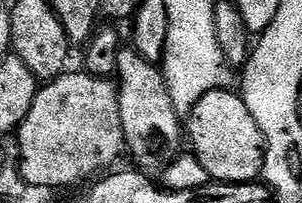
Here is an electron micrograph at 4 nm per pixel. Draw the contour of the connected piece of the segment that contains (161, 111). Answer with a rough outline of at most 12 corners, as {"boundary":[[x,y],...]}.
{"boundary":[[118,56],[125,151],[143,173],[175,155],[184,124],[163,73]]}

